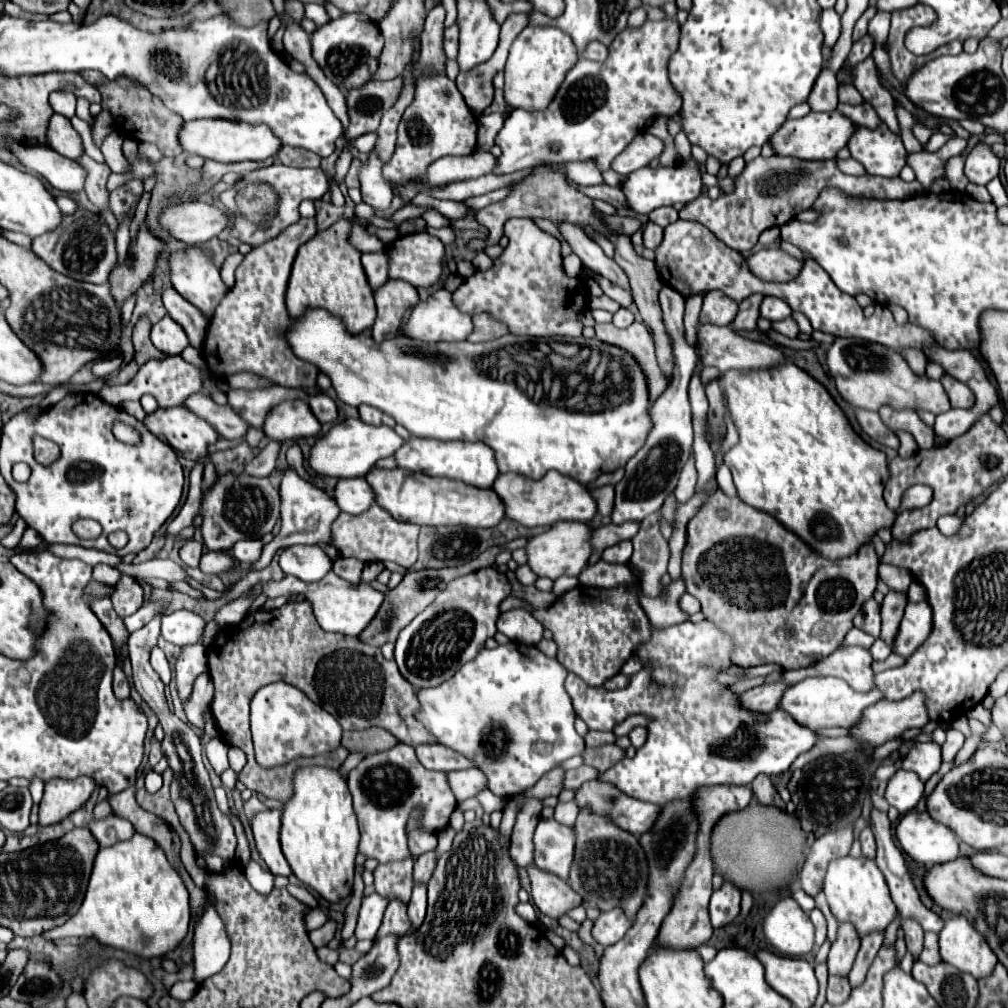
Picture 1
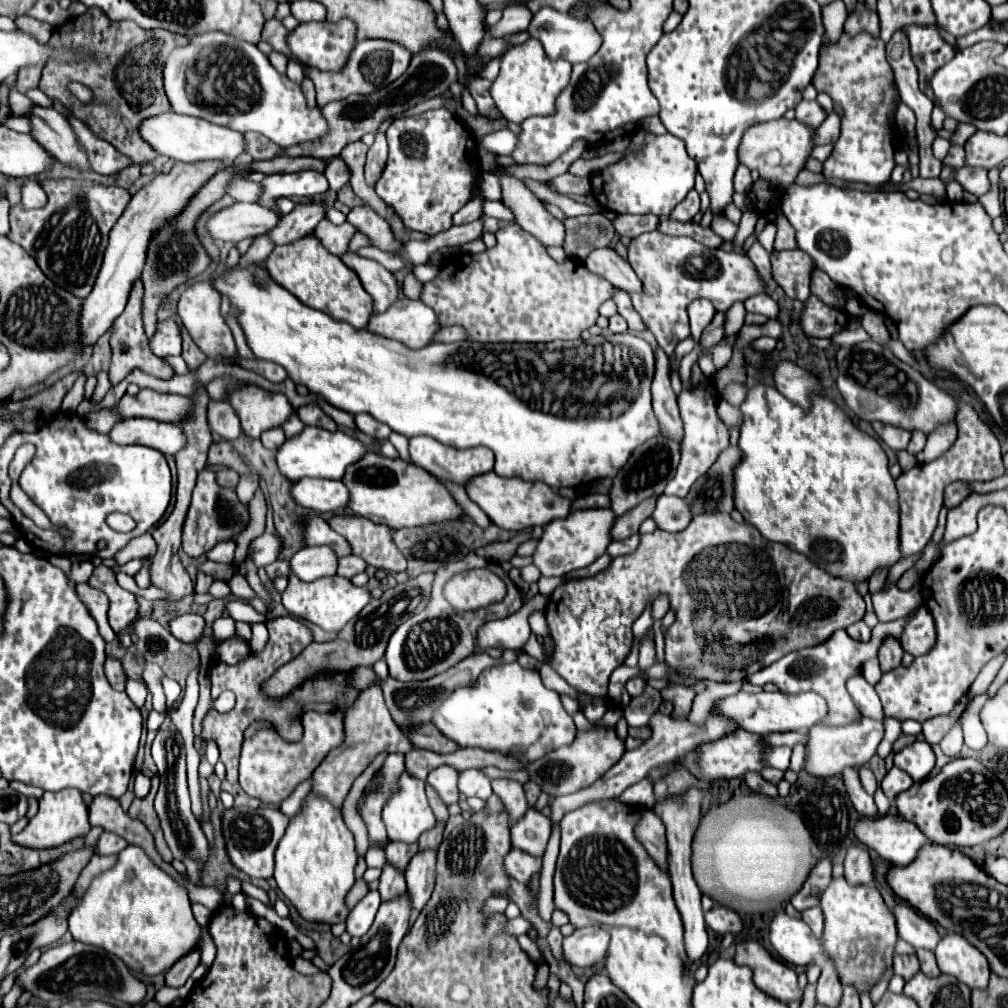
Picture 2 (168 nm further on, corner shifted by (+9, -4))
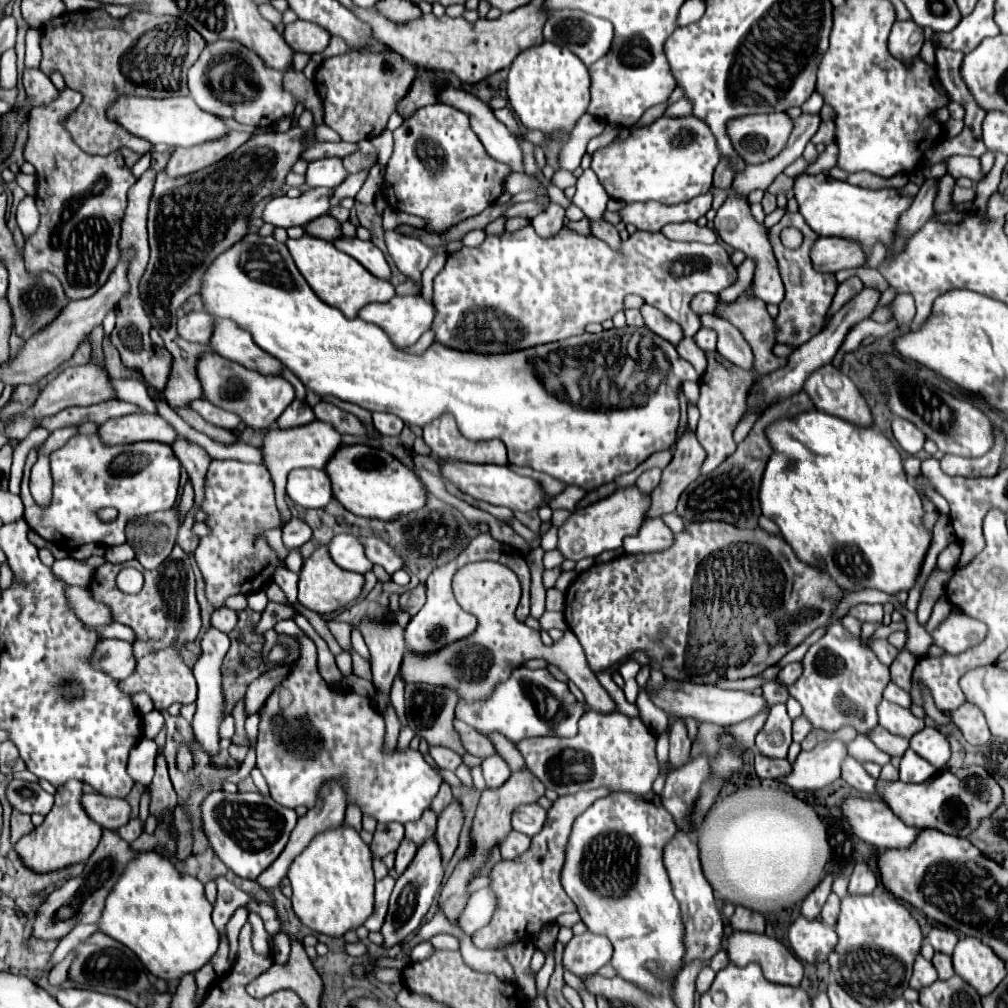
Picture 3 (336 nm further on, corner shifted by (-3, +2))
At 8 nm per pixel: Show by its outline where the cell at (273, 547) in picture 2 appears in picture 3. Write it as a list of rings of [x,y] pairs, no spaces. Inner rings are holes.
[[[292,517],[288,523],[286,523],[286,529],[284,529],[284,545],[288,549],[294,549],[294,547],[302,547],[308,539],[312,537],[312,529],[298,517]]]

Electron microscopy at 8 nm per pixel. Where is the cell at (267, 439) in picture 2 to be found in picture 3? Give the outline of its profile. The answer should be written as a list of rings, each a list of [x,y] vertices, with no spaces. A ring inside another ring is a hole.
[[[294,399],[292,405],[288,405],[288,409],[280,415],[280,419],[276,421],[276,425],[280,429],[288,429],[288,427],[300,427],[300,425],[308,425],[312,423],[316,417],[312,413],[312,407],[306,401]]]

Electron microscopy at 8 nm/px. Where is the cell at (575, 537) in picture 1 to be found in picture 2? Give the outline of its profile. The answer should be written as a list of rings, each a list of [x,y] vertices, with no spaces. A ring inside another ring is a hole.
[[[610,509],[574,511],[566,519],[554,519],[544,527],[544,535],[532,553],[532,565],[536,565],[544,577],[564,577],[570,571],[588,567],[604,555],[610,543],[610,527],[614,519],[616,515]]]

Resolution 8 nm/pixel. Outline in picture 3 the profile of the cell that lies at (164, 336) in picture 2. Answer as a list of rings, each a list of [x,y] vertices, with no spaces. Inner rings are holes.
[[[206,311],[188,313],[186,317],[178,319],[178,335],[184,337],[186,341],[208,345],[212,331],[214,331],[214,317],[208,315]]]

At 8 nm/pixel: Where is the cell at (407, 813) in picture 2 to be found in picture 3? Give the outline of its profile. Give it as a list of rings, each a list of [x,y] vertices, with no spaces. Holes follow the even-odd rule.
[[[292,619],[276,623],[274,631],[280,635],[296,637],[296,641],[300,643],[300,657],[292,665],[292,673],[288,673],[288,677],[272,691],[272,695],[260,709],[256,765],[270,787],[272,799],[284,807],[294,809],[298,805],[306,805],[308,809],[312,809],[316,805],[318,791],[322,789],[322,785],[330,779],[340,777],[342,787],[346,791],[346,803],[358,805],[364,815],[374,817],[378,823],[416,821],[424,813],[424,809],[430,807],[434,795],[438,793],[442,777],[424,761],[420,751],[414,751],[410,747],[404,751],[384,749],[384,719],[374,707],[372,699],[360,697],[358,693],[332,691],[318,673],[314,641],[308,639]]]

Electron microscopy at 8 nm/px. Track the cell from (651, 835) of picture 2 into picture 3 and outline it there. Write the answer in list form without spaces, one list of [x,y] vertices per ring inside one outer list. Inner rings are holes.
[[[676,833],[672,841],[664,849],[664,865],[672,883],[674,897],[680,903],[680,915],[684,923],[684,945],[686,945],[686,955],[684,955],[684,965],[688,961],[710,961],[720,949],[722,949],[722,937],[724,937],[724,923],[722,915],[716,909],[712,887],[706,881],[702,869],[700,869],[700,859],[698,859],[698,847],[696,841],[684,833]]]

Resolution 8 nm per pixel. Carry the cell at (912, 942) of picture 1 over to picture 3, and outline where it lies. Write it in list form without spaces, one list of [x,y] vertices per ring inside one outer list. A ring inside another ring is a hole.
[[[918,955],[916,963],[914,963],[914,975],[912,975],[910,987],[918,991],[922,987],[932,985],[932,981],[936,981],[936,979],[938,979],[938,973],[936,973],[934,965],[930,961],[926,961],[922,955]]]

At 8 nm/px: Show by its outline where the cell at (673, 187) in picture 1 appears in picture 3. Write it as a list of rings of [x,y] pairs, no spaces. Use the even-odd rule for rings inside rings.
[[[662,115],[650,125],[638,129],[628,127],[628,131],[630,135],[624,141],[614,141],[592,153],[590,169],[598,175],[602,187],[612,199],[624,203],[658,201],[664,205],[676,205],[708,193],[720,151],[716,149],[716,139],[704,121],[698,121],[698,117],[692,115]]]

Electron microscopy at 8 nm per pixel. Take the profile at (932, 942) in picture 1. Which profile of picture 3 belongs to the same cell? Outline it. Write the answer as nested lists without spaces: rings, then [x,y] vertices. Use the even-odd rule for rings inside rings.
[[[934,953],[934,959],[932,959],[936,971],[938,971],[938,979],[950,979],[954,975],[954,969],[952,969],[952,957],[950,955],[944,955],[944,953]]]

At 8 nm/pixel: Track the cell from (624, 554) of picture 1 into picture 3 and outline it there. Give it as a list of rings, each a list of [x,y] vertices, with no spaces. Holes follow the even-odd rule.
[[[660,517],[648,519],[636,537],[624,541],[626,553],[660,553],[668,549],[674,541],[674,533],[666,527]]]

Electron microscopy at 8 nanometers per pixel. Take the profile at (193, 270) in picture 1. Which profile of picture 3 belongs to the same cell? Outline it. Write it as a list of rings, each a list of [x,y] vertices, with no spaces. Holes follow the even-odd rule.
[[[216,319],[210,347],[218,355],[222,355],[230,361],[236,361],[248,369],[254,369],[262,375],[280,377],[284,371],[284,365],[276,357],[272,357],[270,353],[266,353],[258,345],[254,345],[250,333],[236,327],[236,323],[232,323],[228,319]]]

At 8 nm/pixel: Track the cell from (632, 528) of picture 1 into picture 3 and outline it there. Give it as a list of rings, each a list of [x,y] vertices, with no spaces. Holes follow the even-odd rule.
[[[686,431],[686,435],[676,445],[674,459],[662,473],[660,485],[652,491],[652,505],[648,511],[648,519],[672,513],[676,509],[682,491],[700,475],[700,465],[704,463],[704,459],[706,453],[698,443],[696,435]]]

